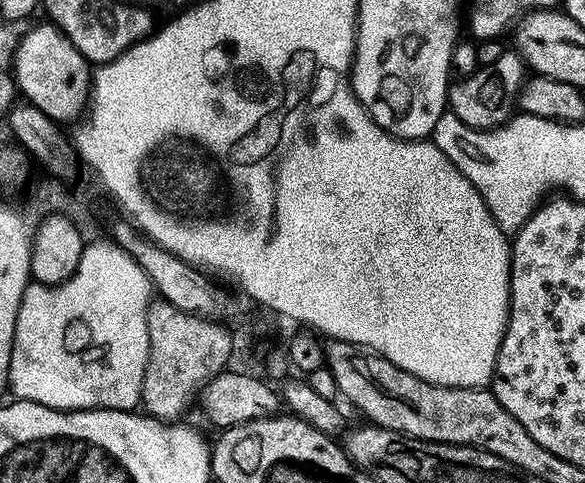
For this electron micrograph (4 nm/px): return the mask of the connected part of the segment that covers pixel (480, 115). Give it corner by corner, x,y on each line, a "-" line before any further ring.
505,52
493,63
481,65
473,74
456,81
453,81
448,88
447,109
454,116
458,116
462,124
470,128
492,130
495,126
504,125
509,118
513,117
514,103
517,101
520,87
526,81
524,59
515,52

